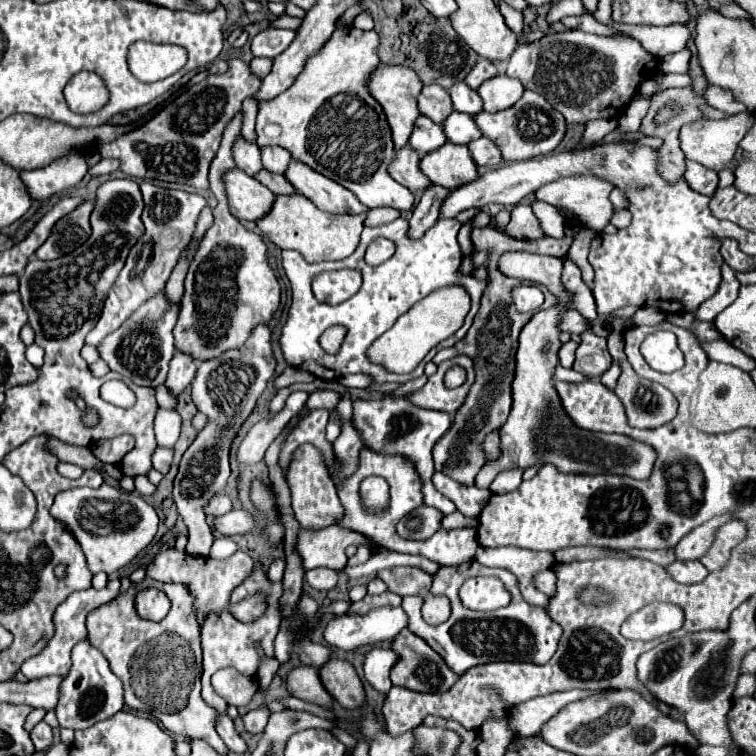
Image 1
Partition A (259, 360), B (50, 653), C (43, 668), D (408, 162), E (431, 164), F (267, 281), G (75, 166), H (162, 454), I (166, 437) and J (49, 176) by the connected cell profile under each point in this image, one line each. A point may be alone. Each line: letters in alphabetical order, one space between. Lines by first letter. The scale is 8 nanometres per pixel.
A
B C
D
E
F
G J
H
I

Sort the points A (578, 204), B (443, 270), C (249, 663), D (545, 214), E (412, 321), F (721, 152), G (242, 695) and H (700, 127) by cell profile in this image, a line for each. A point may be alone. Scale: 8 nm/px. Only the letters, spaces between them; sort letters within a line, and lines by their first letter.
A
B
C
D
E
F H
G

